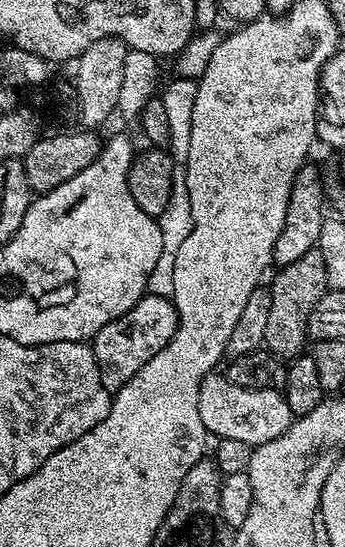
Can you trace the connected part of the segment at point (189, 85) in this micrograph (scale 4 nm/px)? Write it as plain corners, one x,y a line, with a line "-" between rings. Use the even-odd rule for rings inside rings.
174,78
169,85
164,85
163,91
160,93
163,106
167,109
167,123
171,129
171,138
167,145
167,151
173,157
173,189
171,190
171,198
167,201
167,210
163,210
161,216
156,217
159,230
163,234
163,254
159,258
159,262
155,266
155,270
151,270
149,275
149,286
147,289
150,296
167,296
172,297
175,290
175,254
179,254
179,246
183,246
187,234
191,234
191,226
193,225
193,211
191,210
191,198
187,194
187,186
185,185
185,169
184,166
187,162
187,150
191,146
191,114
195,110
195,94
197,93
197,80
196,79
182,79

